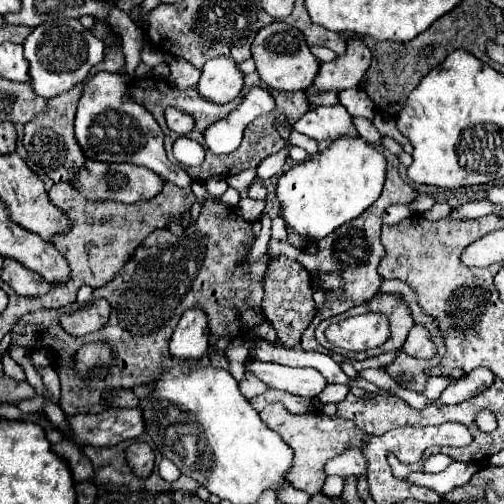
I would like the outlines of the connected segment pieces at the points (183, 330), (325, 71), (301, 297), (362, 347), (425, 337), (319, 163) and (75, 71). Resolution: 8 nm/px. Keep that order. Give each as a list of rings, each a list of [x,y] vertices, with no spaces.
[[[192,307],[184,311],[184,317],[180,317],[178,327],[172,333],[170,353],[182,361],[202,359],[202,355],[208,351],[210,345],[208,339],[210,327],[206,313],[200,307]]]
[[[350,39],[346,53],[330,63],[320,65],[314,85],[322,91],[342,91],[358,87],[362,75],[370,67],[370,49],[360,39]]]
[[[284,255],[270,261],[264,279],[262,309],[266,319],[272,323],[282,345],[294,347],[300,343],[300,337],[306,331],[308,323],[312,321],[316,309],[316,303],[312,299],[312,279],[302,264],[293,259],[286,259]]]
[[[364,313],[358,317],[348,317],[344,321],[333,323],[332,327],[325,331],[327,340],[336,347],[354,353],[380,347],[390,337],[390,325],[384,313]]]
[[[418,324],[410,330],[401,350],[410,356],[426,360],[434,357],[437,352],[427,329]]]
[[[360,135],[338,137],[324,151],[306,163],[294,165],[278,179],[280,215],[302,237],[308,237],[312,243],[320,241],[368,209],[380,197],[384,179],[386,157],[374,145]]]
[[[60,19],[60,21],[46,21],[38,25],[24,41],[24,55],[30,63],[30,77],[34,91],[44,97],[56,97],[66,93],[76,83],[84,81],[90,69],[104,59],[104,43],[78,19]]]

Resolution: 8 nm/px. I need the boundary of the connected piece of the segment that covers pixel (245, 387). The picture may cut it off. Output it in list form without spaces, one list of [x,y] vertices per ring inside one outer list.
[[[246,373],[246,379],[240,383],[240,391],[242,391],[244,397],[252,399],[252,397],[268,391],[268,387],[266,385],[260,385],[260,381],[256,381],[256,377],[252,377],[250,373]]]

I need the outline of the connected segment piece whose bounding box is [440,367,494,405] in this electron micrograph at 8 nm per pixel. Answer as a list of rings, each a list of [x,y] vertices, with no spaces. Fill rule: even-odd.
[[[474,369],[472,373],[460,377],[454,383],[442,391],[440,399],[444,403],[450,403],[450,405],[456,405],[456,403],[462,403],[466,399],[472,399],[476,395],[480,395],[482,391],[486,391],[490,385],[494,383],[494,375],[492,371],[488,369]]]

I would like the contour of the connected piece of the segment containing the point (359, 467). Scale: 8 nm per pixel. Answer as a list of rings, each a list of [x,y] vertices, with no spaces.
[[[349,448],[344,453],[328,461],[324,470],[328,476],[366,476],[367,463],[362,452],[358,448]]]

